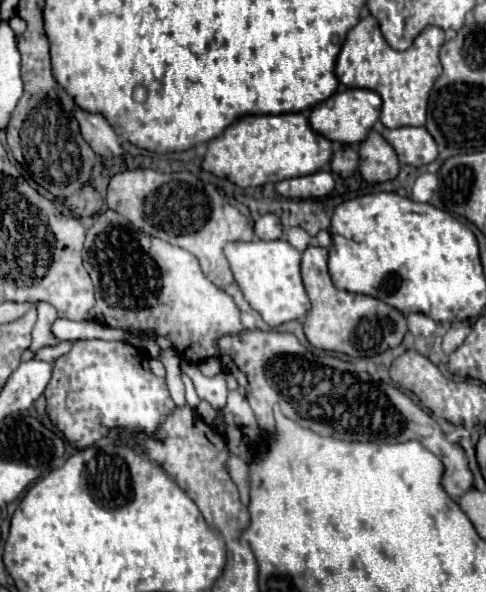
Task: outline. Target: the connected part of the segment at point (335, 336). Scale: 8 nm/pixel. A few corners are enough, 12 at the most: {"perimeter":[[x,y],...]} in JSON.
{"perimeter":[[310,245],[304,333],[318,349],[372,357],[400,345],[406,317],[336,289],[328,249]]}

